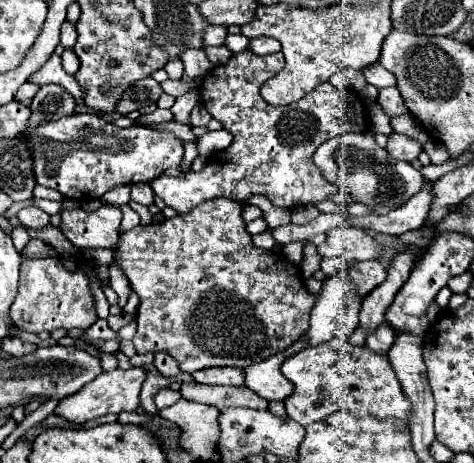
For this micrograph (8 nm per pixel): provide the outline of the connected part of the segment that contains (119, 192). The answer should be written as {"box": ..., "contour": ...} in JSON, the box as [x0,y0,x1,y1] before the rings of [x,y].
{"box":[100,187,130,205],"contour":[[[114,187],[112,191],[106,191],[104,197],[100,197],[102,203],[112,203],[112,205],[128,205],[130,203],[130,187]]]}

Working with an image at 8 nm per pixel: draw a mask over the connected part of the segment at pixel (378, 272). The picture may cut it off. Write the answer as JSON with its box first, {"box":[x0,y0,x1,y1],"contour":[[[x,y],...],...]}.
{"box":[350,259,386,295],"contour":[[[376,259],[360,261],[350,267],[350,279],[360,295],[368,295],[386,279],[386,269]]]}

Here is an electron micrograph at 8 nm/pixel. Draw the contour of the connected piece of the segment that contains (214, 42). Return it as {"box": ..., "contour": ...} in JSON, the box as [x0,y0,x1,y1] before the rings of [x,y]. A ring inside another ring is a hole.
{"box":[202,27,228,47],"contour":[[[206,27],[204,31],[202,31],[202,39],[205,47],[208,46],[220,46],[224,44],[226,39],[226,35],[228,35],[228,31],[222,27]]]}

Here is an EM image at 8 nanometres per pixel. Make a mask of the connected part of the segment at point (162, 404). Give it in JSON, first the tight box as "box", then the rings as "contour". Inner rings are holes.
{"box":[156,389,180,409],"contour":[[[162,389],[162,391],[156,393],[156,405],[158,405],[158,409],[166,409],[166,407],[174,405],[176,401],[180,401],[180,393],[178,391]]]}

